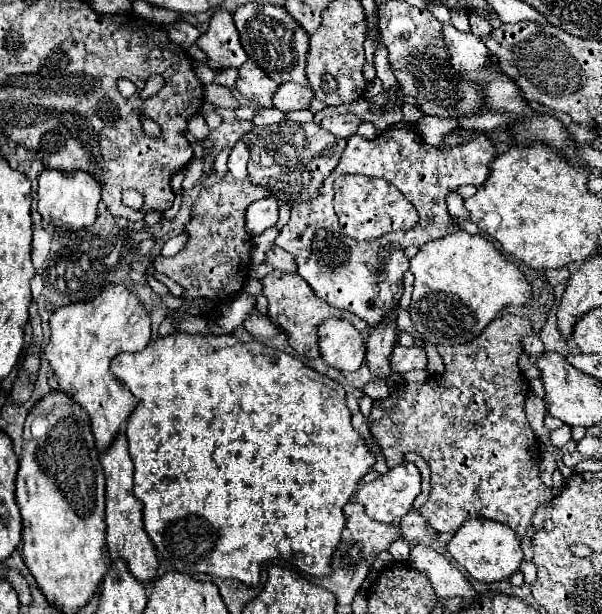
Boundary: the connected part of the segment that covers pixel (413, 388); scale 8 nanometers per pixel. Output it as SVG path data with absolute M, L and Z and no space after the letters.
M503 313L471 343L465 345L439 345L439 355L445 363L445 373L429 377L423 383L407 383L395 387L395 391L373 403L369 415L369 431L377 441L381 455L389 469L399 465L407 453L421 455L431 469L431 493L419 513L437 533L453 533L467 519L493 519L513 527L523 537L535 509L541 501L551 499L551 489L539 479L539 443L525 417L525 393L529 383L517 367L517 359L523 351L521 339L533 333L531 323L523 317Z

